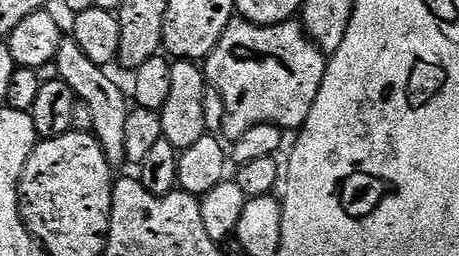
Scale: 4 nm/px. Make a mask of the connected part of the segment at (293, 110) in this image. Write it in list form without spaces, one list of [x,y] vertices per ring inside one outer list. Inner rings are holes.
[[[243,18],[233,19],[206,61],[207,79],[214,82],[224,103],[223,135],[235,138],[259,124],[300,129],[314,106],[314,98],[318,98],[327,69],[325,53],[299,23],[252,24]]]

